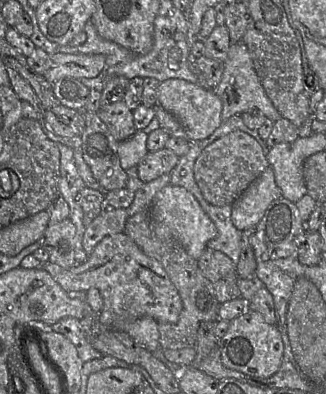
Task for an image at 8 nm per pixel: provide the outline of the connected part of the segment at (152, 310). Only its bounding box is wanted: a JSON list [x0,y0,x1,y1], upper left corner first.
[42,232,182,328]

